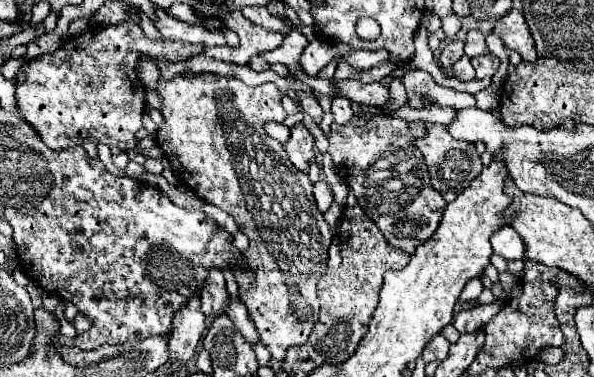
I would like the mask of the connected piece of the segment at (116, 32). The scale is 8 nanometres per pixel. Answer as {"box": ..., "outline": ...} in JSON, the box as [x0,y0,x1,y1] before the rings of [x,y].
{"box":[16,22,200,150],"outline":[[[120,22],[114,26],[90,26],[78,38],[66,40],[56,52],[38,56],[24,66],[26,82],[16,88],[16,104],[24,114],[24,120],[32,124],[32,128],[42,136],[44,144],[52,150],[64,150],[82,146],[84,140],[94,140],[98,144],[116,146],[118,150],[128,150],[136,144],[136,132],[144,126],[142,114],[146,110],[146,94],[144,88],[134,84],[136,64],[141,59],[184,60],[200,54],[200,46],[190,46],[186,42],[170,42],[170,40],[148,40],[142,28],[134,22]]]}

